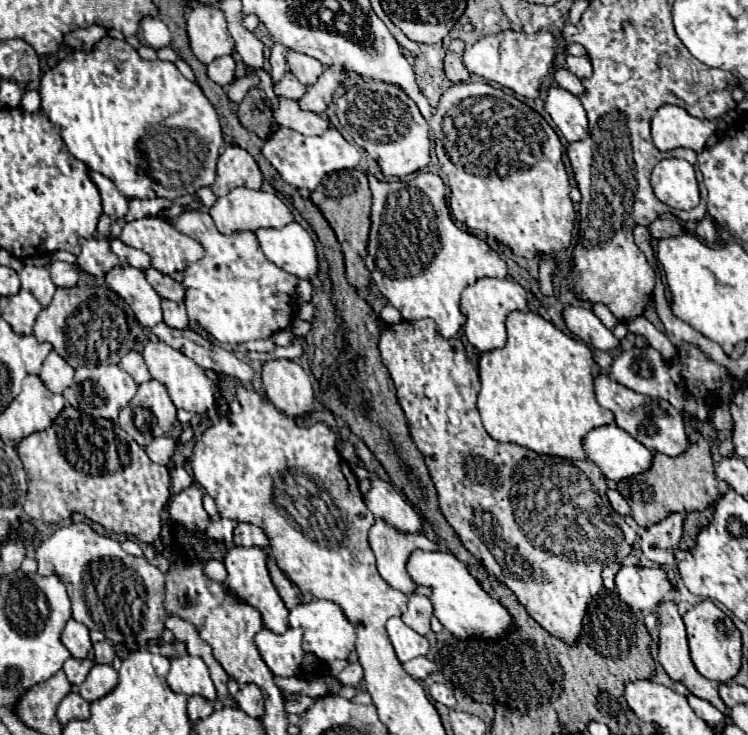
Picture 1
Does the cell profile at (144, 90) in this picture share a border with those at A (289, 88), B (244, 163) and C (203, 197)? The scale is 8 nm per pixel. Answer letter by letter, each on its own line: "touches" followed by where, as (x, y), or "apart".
A: apart
B: touches (215, 166)
C: touches (201, 187)

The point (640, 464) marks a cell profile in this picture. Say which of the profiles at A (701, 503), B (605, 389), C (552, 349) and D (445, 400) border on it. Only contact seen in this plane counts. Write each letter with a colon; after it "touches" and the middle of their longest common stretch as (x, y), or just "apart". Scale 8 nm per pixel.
A: touches (640, 472)
B: touches (633, 437)
C: touches (587, 433)
D: touches (597, 466)

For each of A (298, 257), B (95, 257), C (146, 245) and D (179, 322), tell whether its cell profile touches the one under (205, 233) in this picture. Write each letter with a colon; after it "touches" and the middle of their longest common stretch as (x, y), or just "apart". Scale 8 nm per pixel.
A: touches (270, 260)
B: apart
C: touches (192, 239)
D: touches (186, 313)

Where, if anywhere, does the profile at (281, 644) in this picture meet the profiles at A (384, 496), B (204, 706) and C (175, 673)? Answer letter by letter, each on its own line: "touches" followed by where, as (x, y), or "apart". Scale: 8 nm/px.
A: apart
B: apart
C: apart

